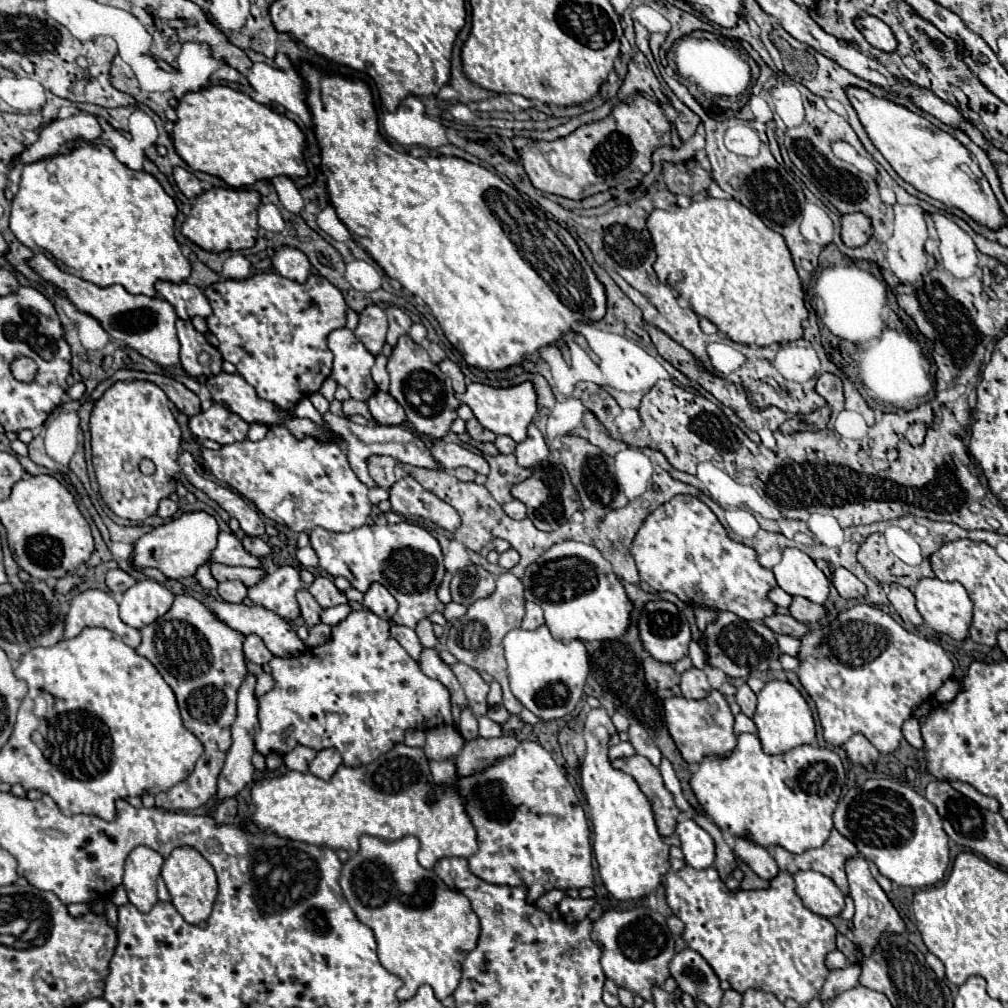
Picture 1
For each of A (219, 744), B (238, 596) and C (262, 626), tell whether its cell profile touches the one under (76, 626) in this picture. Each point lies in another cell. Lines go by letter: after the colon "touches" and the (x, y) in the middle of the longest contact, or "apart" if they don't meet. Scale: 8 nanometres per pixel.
A: touches (140, 639)
B: apart
C: apart

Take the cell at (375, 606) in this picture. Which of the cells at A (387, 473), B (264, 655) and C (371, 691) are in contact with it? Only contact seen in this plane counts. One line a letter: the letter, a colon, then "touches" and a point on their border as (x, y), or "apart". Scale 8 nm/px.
A: apart
B: apart
C: touches (377, 615)

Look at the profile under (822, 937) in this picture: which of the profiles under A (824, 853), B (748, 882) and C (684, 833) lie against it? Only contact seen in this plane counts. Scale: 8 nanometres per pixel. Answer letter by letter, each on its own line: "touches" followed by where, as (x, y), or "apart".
A: touches (786, 871)
B: touches (756, 889)
C: touches (698, 869)

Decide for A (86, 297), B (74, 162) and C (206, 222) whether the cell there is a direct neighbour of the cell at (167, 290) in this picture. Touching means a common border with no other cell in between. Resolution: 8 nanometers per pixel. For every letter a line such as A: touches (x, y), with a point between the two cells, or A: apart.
A: touches (169, 304)
B: touches (166, 280)
C: apart

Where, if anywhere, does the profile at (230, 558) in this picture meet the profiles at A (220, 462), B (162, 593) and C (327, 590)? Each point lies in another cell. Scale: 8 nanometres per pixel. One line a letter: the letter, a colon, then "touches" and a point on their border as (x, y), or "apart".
A: apart
B: apart
C: apart

